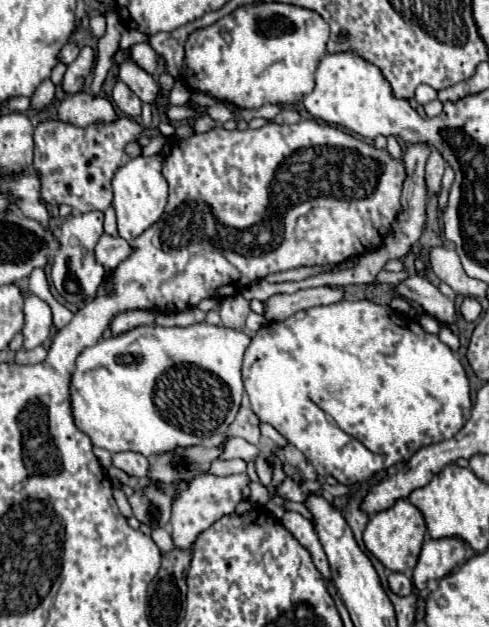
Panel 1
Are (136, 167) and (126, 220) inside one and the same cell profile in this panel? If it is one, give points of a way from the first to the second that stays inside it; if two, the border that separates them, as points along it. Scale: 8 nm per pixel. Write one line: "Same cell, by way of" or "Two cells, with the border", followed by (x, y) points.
Same cell, by way of (141, 189), (144, 199)

